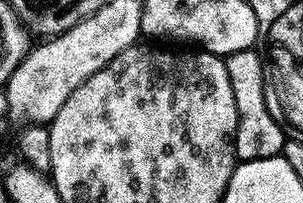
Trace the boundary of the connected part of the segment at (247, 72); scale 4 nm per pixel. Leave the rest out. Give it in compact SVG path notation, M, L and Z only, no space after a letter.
M252 50L234 52L226 60L230 82L234 86L234 102L238 102L240 115L236 127L236 159L240 162L279 156L285 151L286 132L281 121L277 117L276 121L272 117L271 110L268 109L268 100L264 97L264 68L254 53L255 51Z

